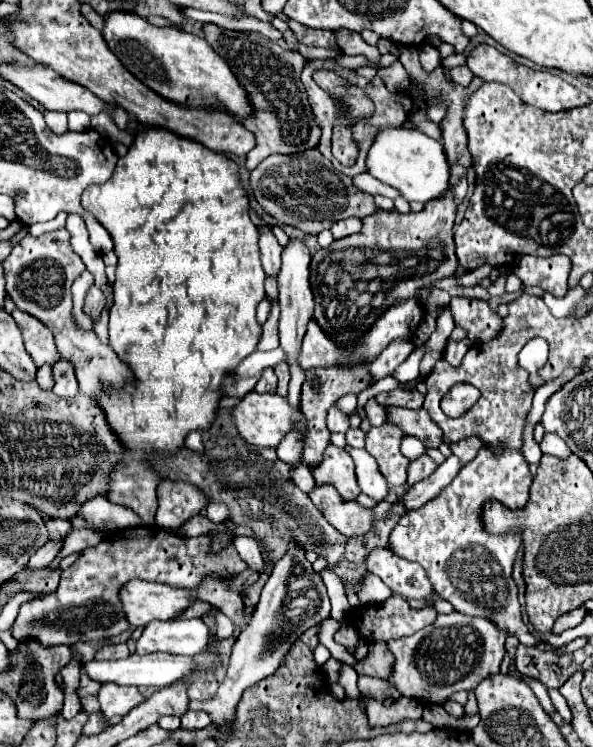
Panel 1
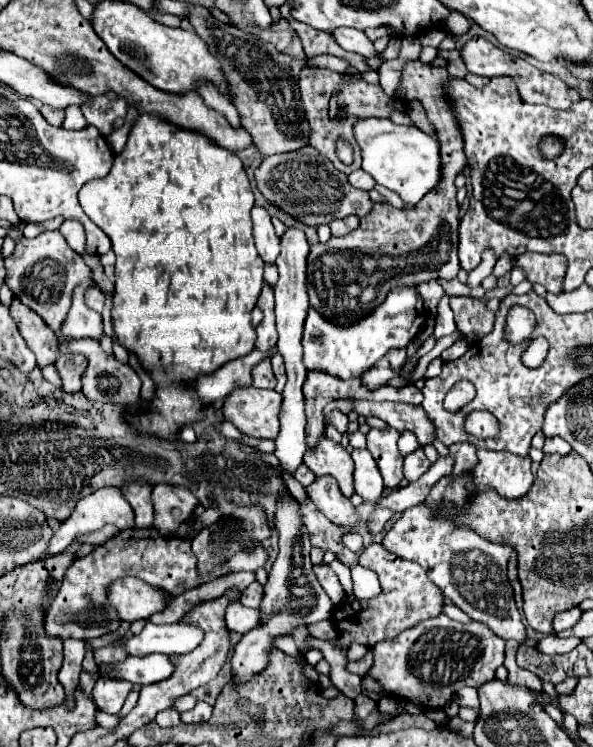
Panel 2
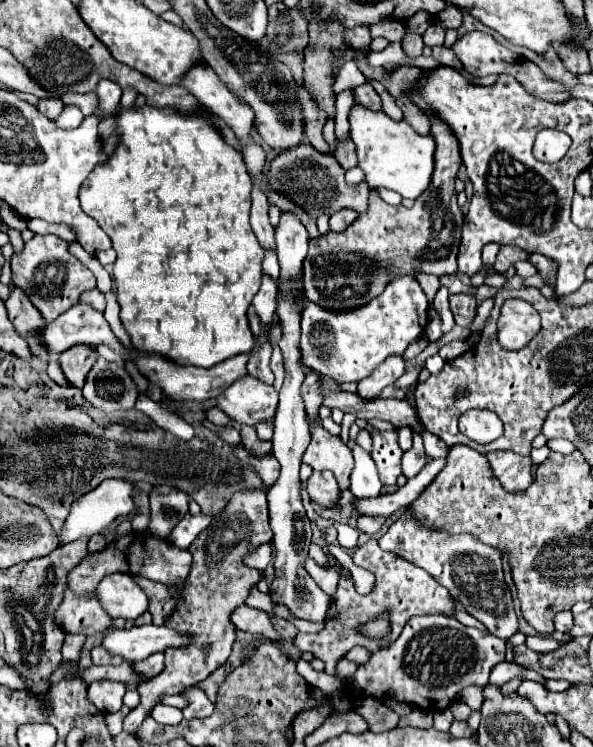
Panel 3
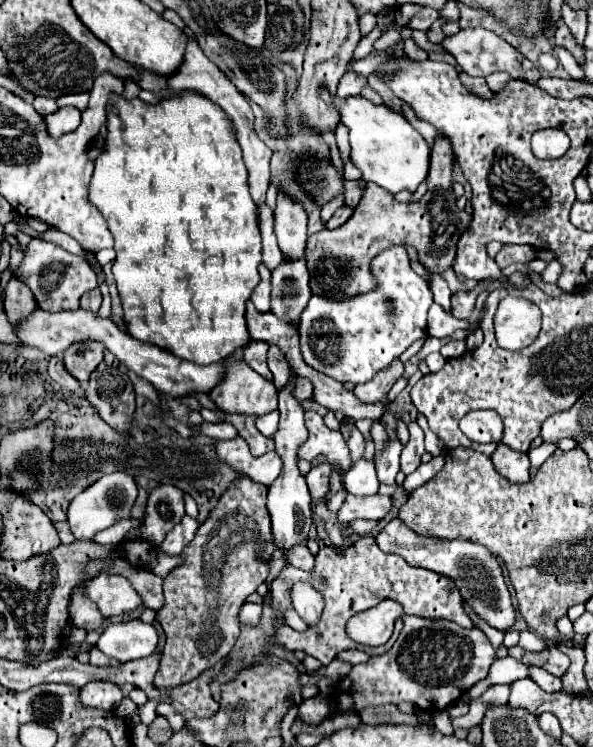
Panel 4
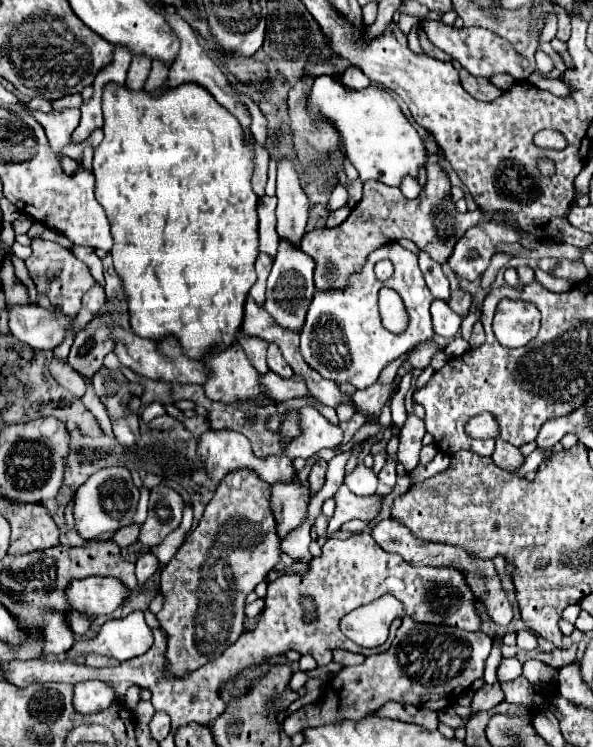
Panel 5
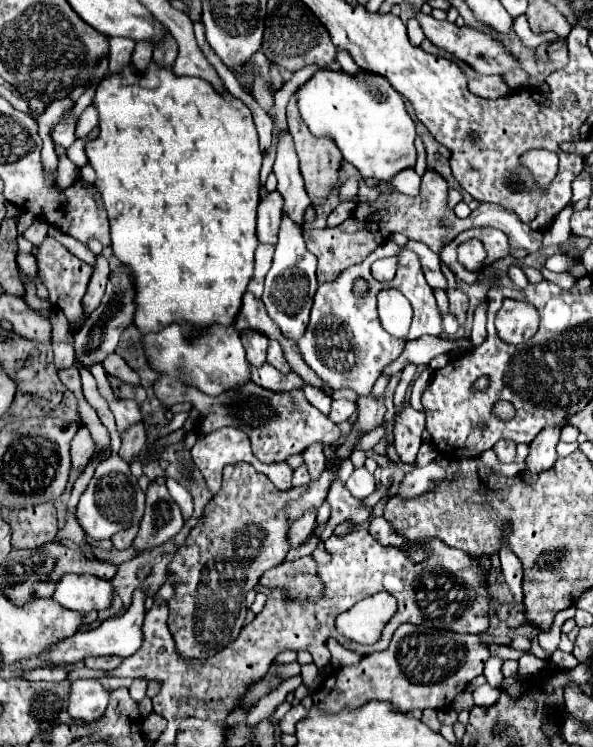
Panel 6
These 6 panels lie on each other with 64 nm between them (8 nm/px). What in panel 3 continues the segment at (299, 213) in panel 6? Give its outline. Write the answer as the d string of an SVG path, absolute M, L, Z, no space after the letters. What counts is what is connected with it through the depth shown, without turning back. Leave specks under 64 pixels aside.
M280 212L280 222L276 226L276 250L282 278L294 278L302 274L308 240L308 232L300 218L294 212Z

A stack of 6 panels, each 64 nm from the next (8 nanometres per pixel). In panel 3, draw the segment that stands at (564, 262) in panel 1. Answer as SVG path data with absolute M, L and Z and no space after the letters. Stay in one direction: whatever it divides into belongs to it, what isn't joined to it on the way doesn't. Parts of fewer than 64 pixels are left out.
M530 254L530 262L540 270L540 274L550 276L550 286L554 286L554 280L556 280L556 262L552 262L548 256L542 256L542 254Z

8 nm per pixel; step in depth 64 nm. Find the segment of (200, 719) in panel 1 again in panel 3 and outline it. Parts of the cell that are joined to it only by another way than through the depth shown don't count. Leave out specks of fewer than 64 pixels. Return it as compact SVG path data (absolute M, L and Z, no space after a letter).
M198 686L186 688L182 692L182 696L188 700L188 706L182 710L186 720L190 720L190 718L208 718L214 712L214 704L208 700L208 696L202 688L198 688Z

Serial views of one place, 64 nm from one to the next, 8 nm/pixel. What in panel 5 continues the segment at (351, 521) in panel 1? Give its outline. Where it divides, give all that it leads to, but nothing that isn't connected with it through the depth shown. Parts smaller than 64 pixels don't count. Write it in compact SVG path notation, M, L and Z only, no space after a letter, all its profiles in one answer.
M316 458L314 464L312 464L312 470L310 470L310 488L316 488L316 492L322 488L324 484L324 476L326 476L326 462L322 458Z

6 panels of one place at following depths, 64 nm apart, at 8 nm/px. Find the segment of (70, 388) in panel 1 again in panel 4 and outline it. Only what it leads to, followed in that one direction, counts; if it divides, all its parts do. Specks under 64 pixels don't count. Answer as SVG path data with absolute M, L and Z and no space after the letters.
M98 340L74 342L72 348L64 352L64 366L66 370L80 382L86 384L94 368L104 360L104 344Z

